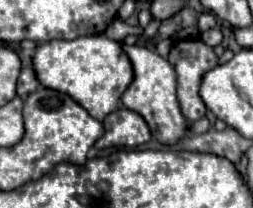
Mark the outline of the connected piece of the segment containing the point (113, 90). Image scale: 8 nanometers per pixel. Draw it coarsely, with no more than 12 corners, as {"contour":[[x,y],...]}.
{"contour":[[106,35],[48,41],[38,81],[104,121],[134,79]]}

